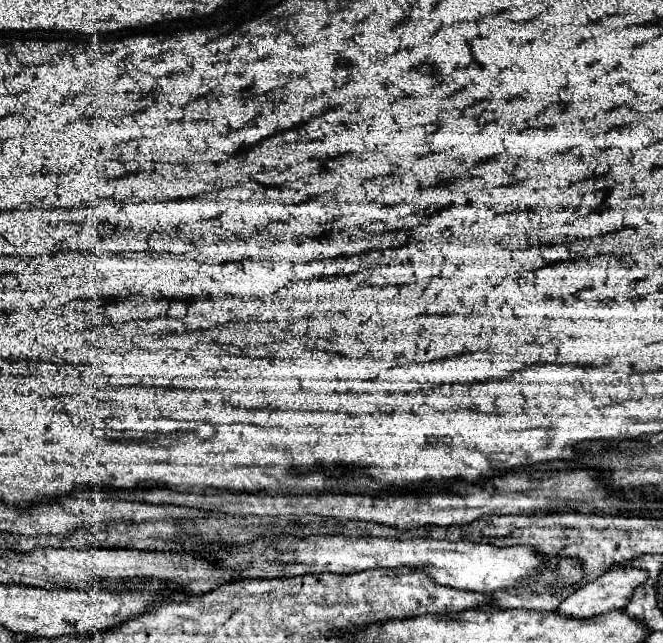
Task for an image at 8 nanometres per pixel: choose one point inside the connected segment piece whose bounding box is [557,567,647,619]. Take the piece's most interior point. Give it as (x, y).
(612, 590)

